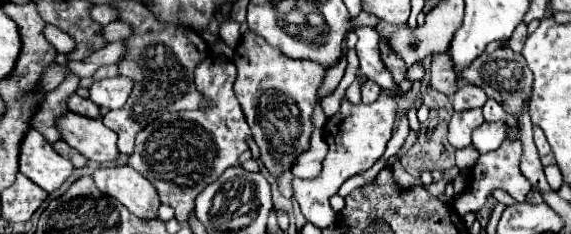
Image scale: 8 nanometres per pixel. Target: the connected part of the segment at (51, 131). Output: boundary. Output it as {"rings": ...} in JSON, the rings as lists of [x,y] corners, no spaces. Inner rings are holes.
{"rings":[[[67,73],[65,81],[57,89],[47,93],[45,103],[41,103],[39,111],[35,113],[35,119],[31,121],[31,127],[37,129],[49,143],[55,143],[55,141],[61,139],[61,133],[59,133],[55,123],[61,115],[65,115],[69,111],[67,99],[77,91],[77,87],[79,87],[79,77]]]}

